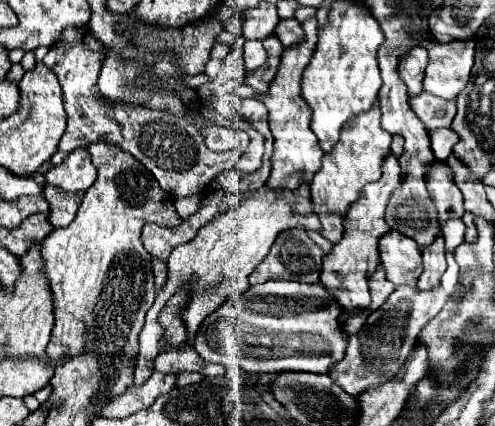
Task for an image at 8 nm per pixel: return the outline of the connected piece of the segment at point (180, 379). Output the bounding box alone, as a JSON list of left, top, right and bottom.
[177,372,203,387]

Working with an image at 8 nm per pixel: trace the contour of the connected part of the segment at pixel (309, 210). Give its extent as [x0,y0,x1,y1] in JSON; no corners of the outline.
[134,182,320,384]

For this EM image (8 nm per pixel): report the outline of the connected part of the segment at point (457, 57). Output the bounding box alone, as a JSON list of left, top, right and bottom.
[424,42,476,100]

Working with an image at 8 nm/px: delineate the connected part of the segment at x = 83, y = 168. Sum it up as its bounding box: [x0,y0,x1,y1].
[46,148,96,192]

